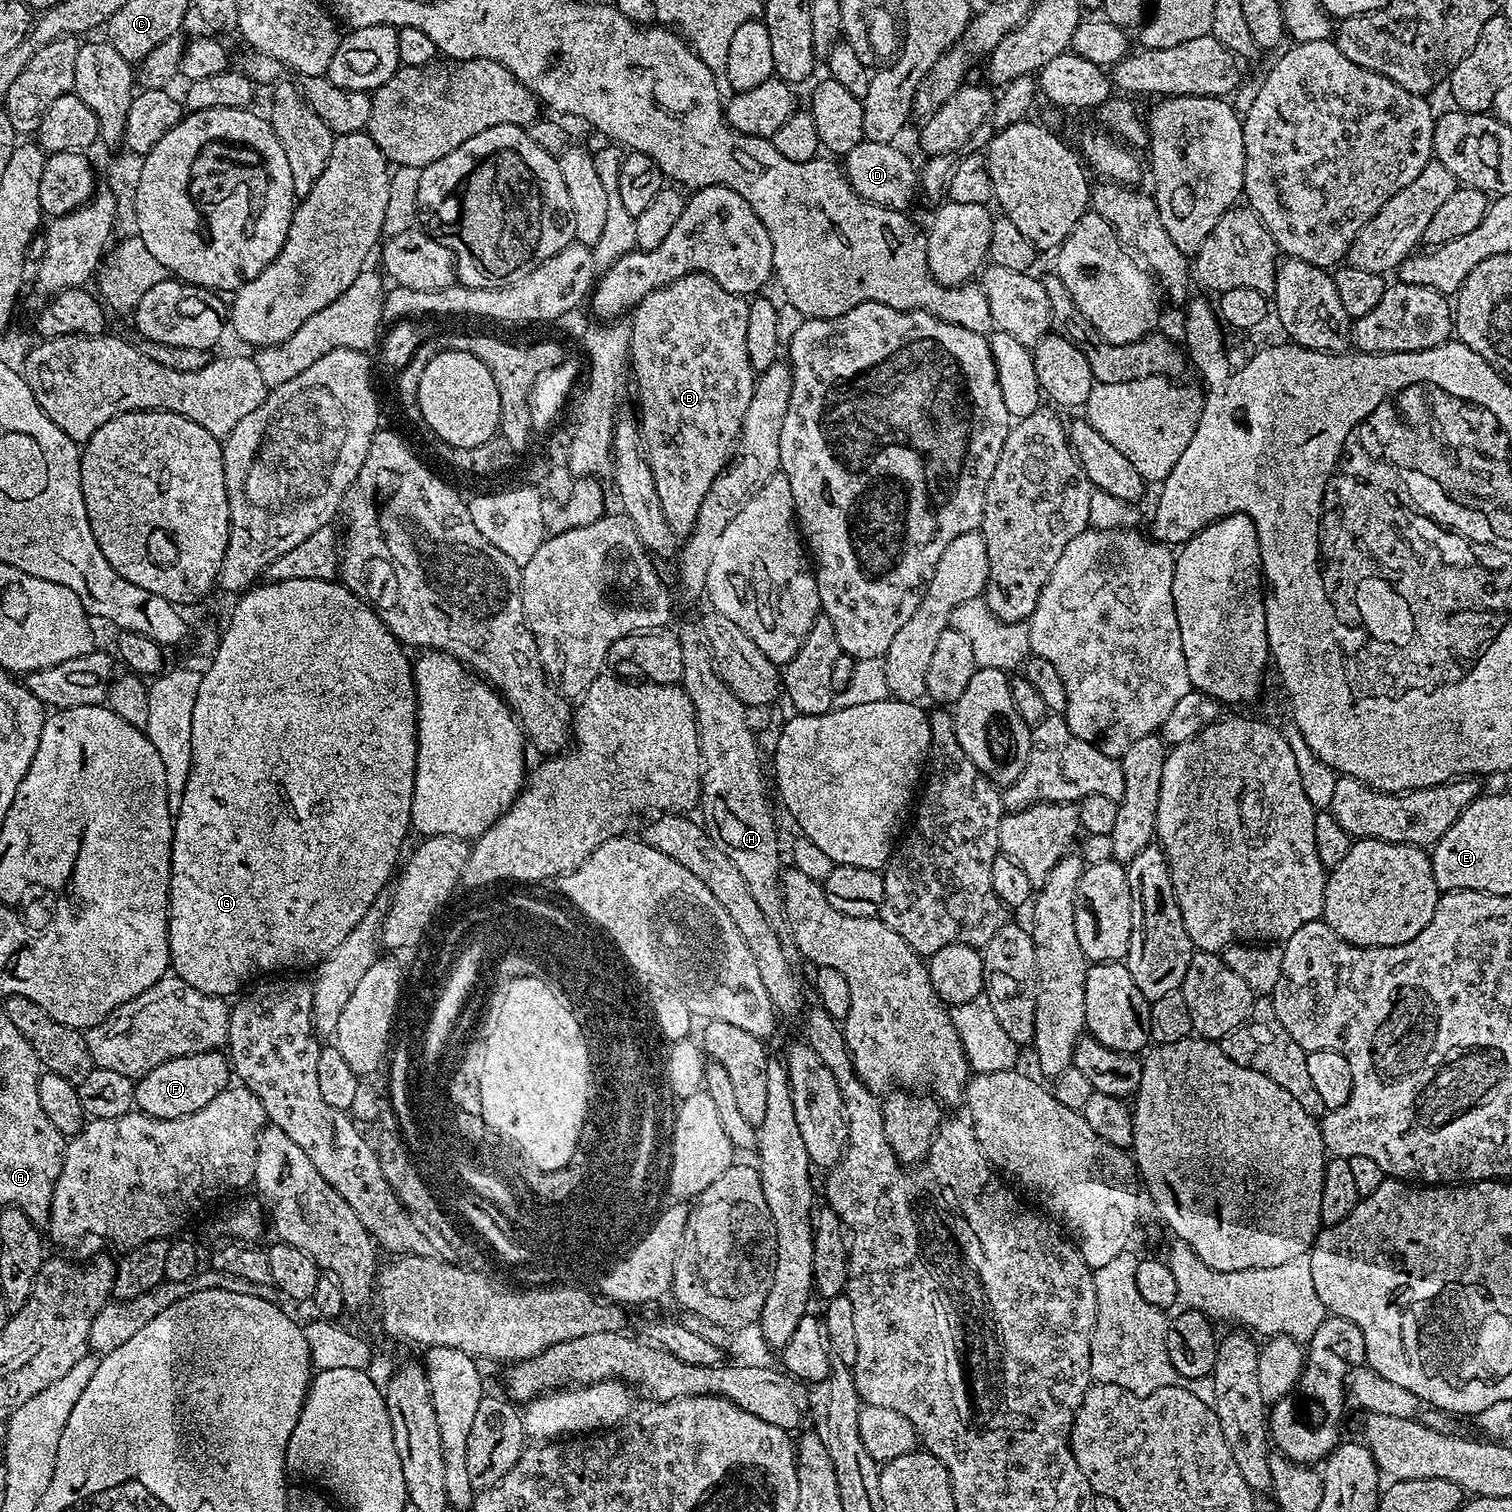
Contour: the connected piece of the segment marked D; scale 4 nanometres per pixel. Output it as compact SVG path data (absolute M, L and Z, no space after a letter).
M861 140L854 150L843 157L842 171L847 179L848 187L852 189L860 199L877 204L883 208L892 208L895 212L907 213L912 199L918 194L918 168L912 165L912 160L904 152L896 149L895 143L870 142Z

